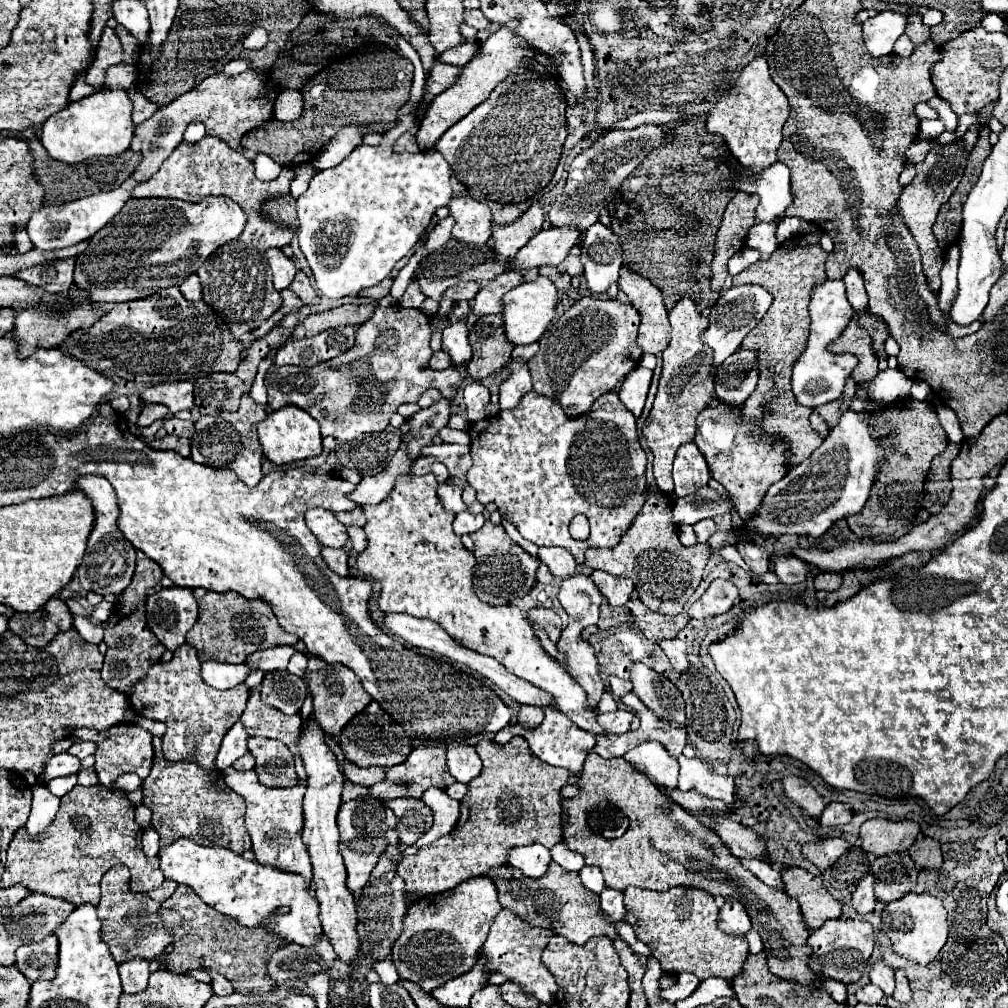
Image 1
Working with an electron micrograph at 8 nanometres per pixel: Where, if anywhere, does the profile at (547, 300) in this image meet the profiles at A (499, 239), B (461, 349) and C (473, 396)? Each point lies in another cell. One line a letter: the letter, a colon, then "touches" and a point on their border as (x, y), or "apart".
A: apart
B: apart
C: apart

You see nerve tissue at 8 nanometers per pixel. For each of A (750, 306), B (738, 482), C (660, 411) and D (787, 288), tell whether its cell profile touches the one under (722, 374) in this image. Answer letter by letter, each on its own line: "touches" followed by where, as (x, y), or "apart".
A: touches (729, 356)
B: touches (729, 404)
C: touches (714, 383)
D: touches (758, 371)

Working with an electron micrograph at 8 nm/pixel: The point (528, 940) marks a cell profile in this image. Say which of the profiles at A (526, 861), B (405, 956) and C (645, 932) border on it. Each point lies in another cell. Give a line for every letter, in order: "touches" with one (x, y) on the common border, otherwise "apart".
A: apart
B: touches (489, 929)
C: apart

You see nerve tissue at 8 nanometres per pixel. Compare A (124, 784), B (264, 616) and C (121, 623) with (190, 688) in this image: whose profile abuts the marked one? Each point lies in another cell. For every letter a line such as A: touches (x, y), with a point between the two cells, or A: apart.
A: apart
B: touches (195, 650)
C: touches (143, 677)

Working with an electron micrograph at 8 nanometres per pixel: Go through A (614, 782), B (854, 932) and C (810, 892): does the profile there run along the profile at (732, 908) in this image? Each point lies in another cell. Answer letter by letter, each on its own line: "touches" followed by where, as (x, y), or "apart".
A: touches (744, 907)
B: apart
C: apart

